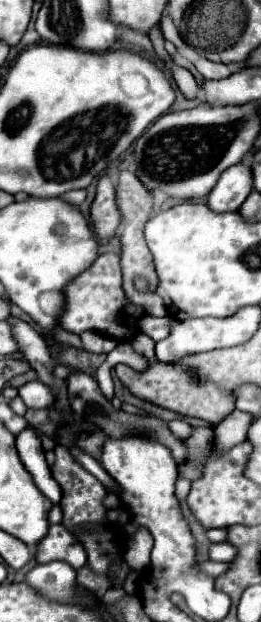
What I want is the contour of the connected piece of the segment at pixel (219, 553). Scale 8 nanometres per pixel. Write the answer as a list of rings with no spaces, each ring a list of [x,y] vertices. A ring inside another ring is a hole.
[[[220,542],[220,544],[210,546],[210,560],[216,560],[216,562],[232,562],[236,554],[238,550],[230,542]]]

